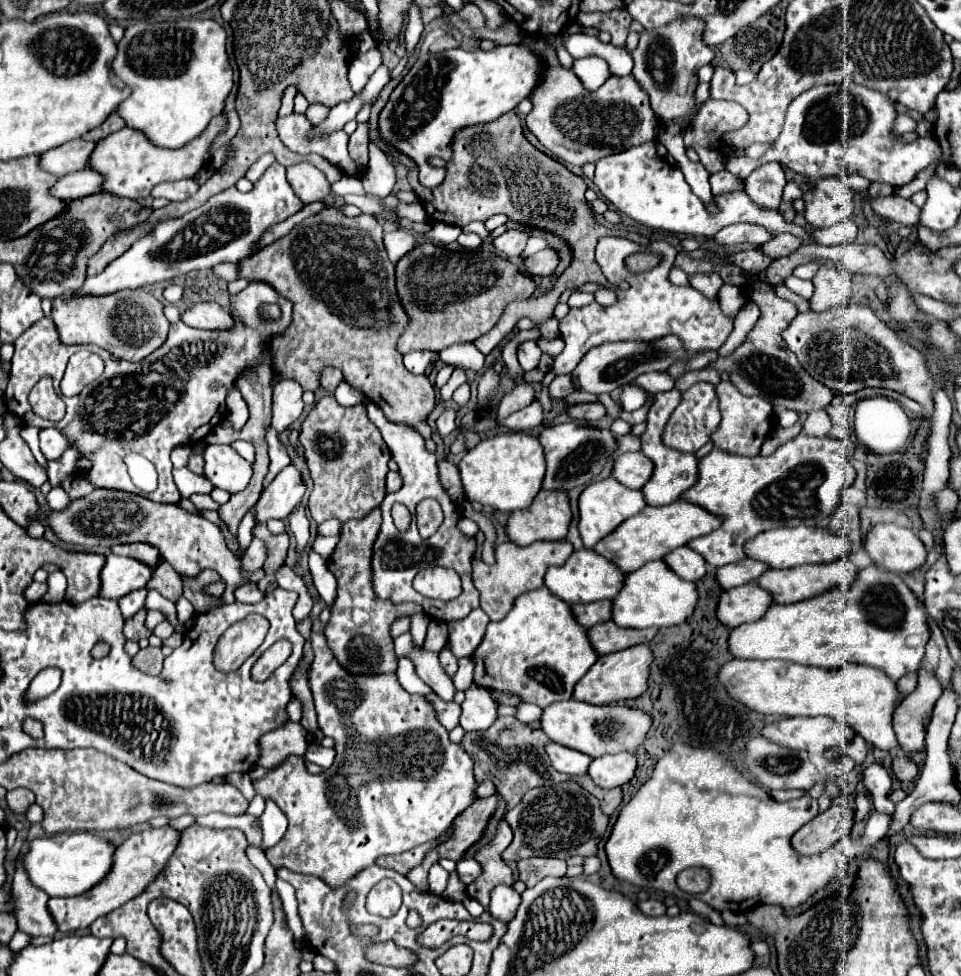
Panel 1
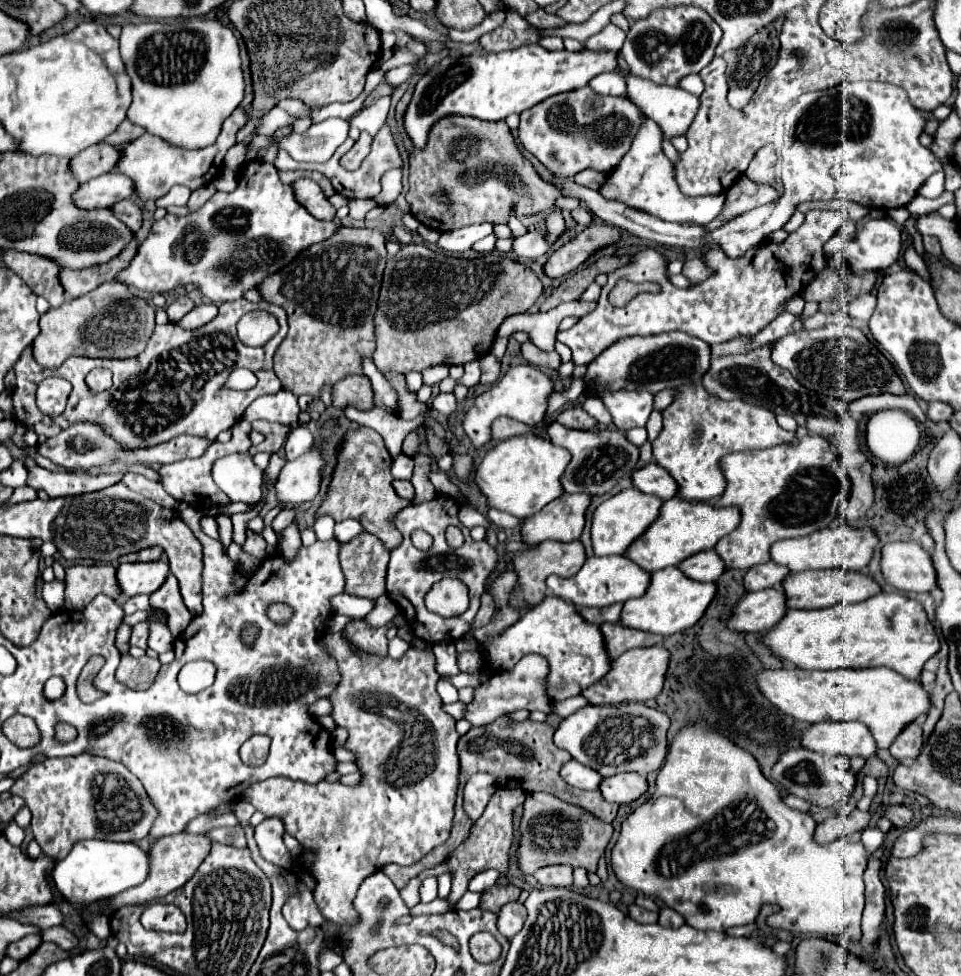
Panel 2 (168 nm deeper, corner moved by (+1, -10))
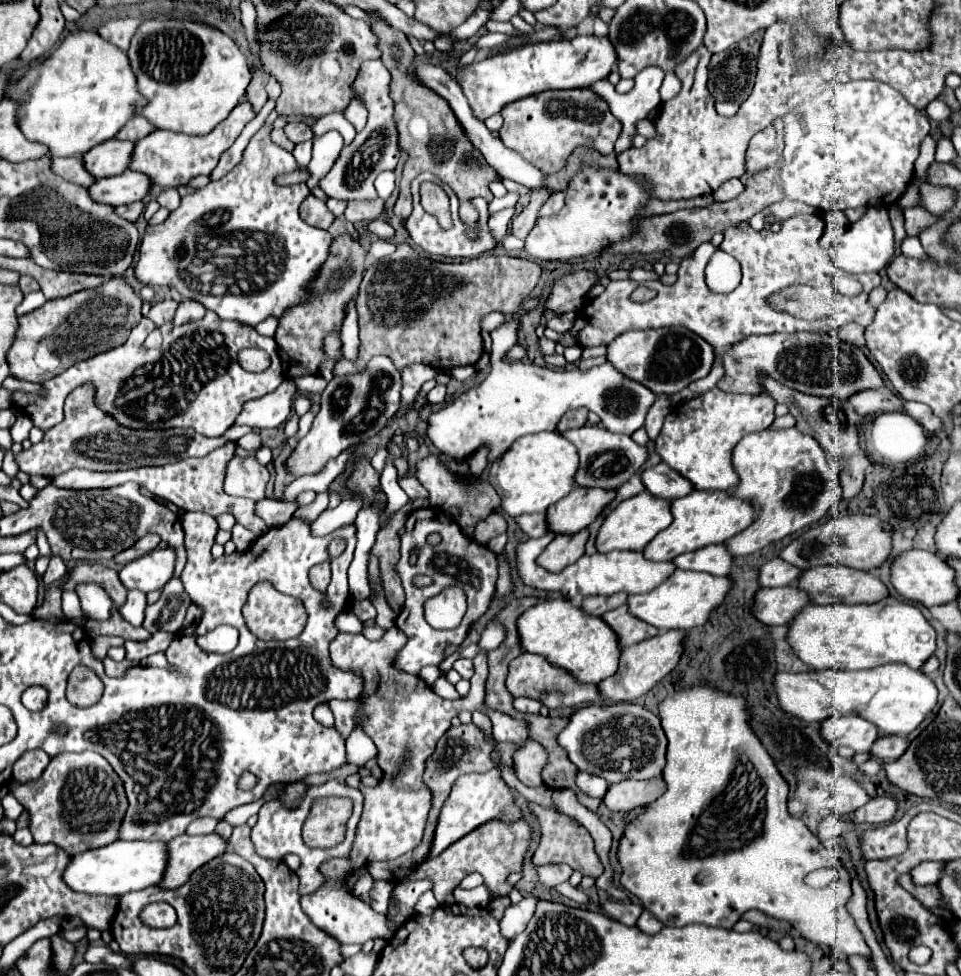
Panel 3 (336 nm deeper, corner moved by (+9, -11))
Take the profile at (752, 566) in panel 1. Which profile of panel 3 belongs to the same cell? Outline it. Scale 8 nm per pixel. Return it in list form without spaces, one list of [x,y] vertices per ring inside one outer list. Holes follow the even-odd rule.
[[[774,558],[774,560],[766,562],[760,570],[760,586],[762,588],[790,586],[790,584],[796,584],[800,574],[802,574],[802,570],[798,566],[792,566],[782,558]]]

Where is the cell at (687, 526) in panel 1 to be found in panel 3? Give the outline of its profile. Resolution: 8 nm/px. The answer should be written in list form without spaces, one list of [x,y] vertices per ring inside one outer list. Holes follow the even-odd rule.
[[[692,490],[688,496],[672,502],[672,516],[674,522],[662,530],[662,534],[656,534],[646,546],[644,556],[650,560],[674,560],[678,554],[692,552],[708,544],[722,544],[746,530],[756,520],[758,508],[754,508],[748,500],[730,496],[730,492]]]

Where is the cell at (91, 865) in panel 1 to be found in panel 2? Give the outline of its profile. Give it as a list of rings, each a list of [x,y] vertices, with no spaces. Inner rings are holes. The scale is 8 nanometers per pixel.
[[[84,839],[84,841],[78,841],[62,861],[56,861],[56,865],[52,869],[52,883],[64,901],[68,901],[68,903],[92,903],[92,901],[98,901],[102,897],[112,897],[116,893],[122,893],[134,885],[140,885],[146,879],[146,873],[148,873],[148,857],[146,857],[146,851],[140,849],[136,843]]]

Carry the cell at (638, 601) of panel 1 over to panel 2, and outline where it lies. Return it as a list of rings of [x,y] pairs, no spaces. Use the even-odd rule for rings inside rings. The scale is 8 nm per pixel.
[[[666,567],[654,571],[654,575],[650,577],[650,585],[642,597],[624,603],[620,623],[630,629],[640,629],[658,635],[672,635],[694,625],[710,605],[712,597],[714,597],[714,583],[710,585],[696,583],[690,581],[678,567]]]

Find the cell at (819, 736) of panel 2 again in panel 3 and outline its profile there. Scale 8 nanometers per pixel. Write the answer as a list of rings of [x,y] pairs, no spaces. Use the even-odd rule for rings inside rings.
[[[838,716],[838,718],[828,718],[822,724],[822,736],[834,746],[850,746],[856,752],[870,752],[870,746],[878,738],[878,728],[860,716]]]

